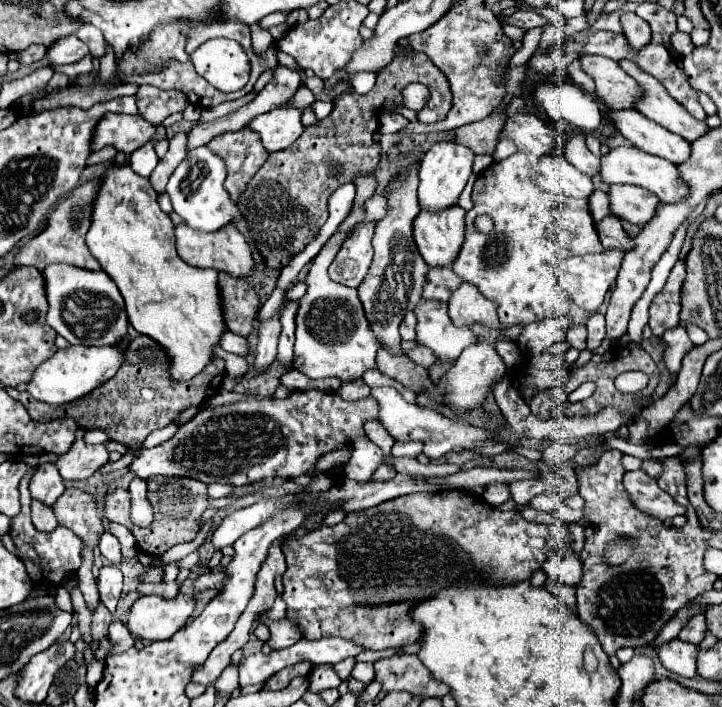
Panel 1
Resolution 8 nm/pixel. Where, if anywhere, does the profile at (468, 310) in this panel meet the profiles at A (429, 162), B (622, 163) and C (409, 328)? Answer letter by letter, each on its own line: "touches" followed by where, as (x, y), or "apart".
A: apart
B: apart
C: apart

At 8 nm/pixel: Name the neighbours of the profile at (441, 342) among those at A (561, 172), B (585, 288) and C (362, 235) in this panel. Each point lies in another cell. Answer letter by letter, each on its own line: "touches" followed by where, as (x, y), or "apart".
A: apart
B: apart
C: apart

